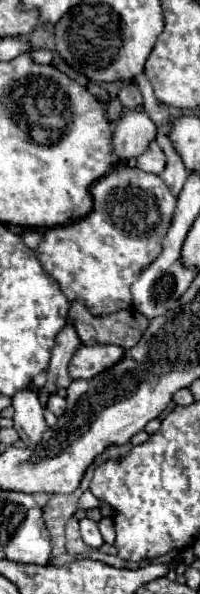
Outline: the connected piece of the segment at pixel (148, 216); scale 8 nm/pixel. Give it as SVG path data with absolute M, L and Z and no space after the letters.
M118 165L92 185L92 199L94 209L80 221L46 229L36 253L70 301L82 301L94 315L108 315L130 307L130 285L160 255L176 197L158 175Z

